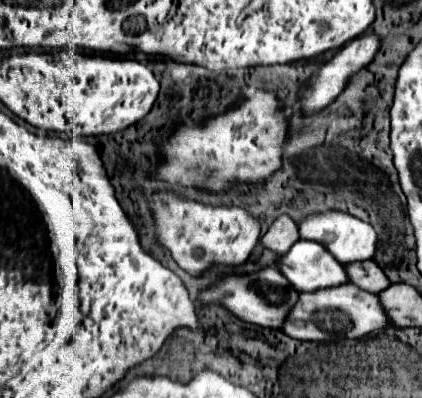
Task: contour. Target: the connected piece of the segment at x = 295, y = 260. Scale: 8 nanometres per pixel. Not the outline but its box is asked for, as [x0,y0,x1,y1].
[276,240,348,292]

